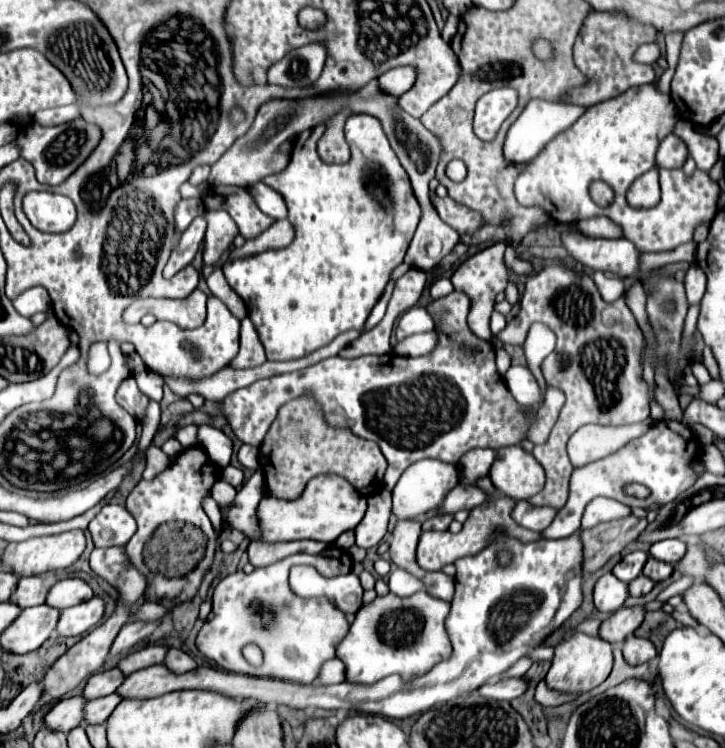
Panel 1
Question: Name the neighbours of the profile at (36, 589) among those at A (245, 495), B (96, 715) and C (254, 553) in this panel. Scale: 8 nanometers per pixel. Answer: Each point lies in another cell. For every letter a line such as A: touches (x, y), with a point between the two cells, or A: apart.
A: apart
B: apart
C: apart

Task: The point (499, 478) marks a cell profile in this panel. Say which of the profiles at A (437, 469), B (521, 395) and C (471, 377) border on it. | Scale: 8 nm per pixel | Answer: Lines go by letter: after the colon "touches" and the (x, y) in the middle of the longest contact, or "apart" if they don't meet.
A: apart
B: apart
C: touches (507, 446)

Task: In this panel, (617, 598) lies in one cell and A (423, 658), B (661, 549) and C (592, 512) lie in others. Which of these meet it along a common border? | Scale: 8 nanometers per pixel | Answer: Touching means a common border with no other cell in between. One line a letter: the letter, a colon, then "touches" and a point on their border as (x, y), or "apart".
A: apart
B: apart
C: apart

